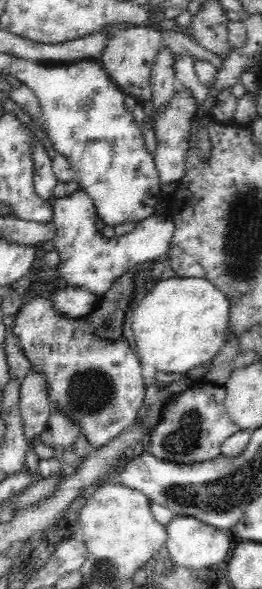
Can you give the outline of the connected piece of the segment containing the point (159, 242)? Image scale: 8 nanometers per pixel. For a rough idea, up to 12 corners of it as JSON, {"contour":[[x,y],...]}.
{"contour":[[87,192],[52,209],[67,288],[99,297],[135,265],[162,260],[175,230],[165,207],[106,241]]}

